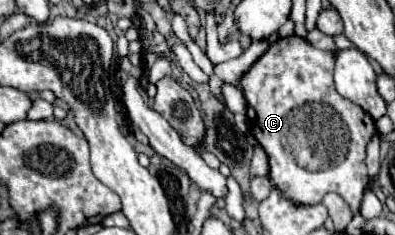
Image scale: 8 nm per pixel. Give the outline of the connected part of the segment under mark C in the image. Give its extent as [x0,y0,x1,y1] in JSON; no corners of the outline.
[243,37,377,215]

